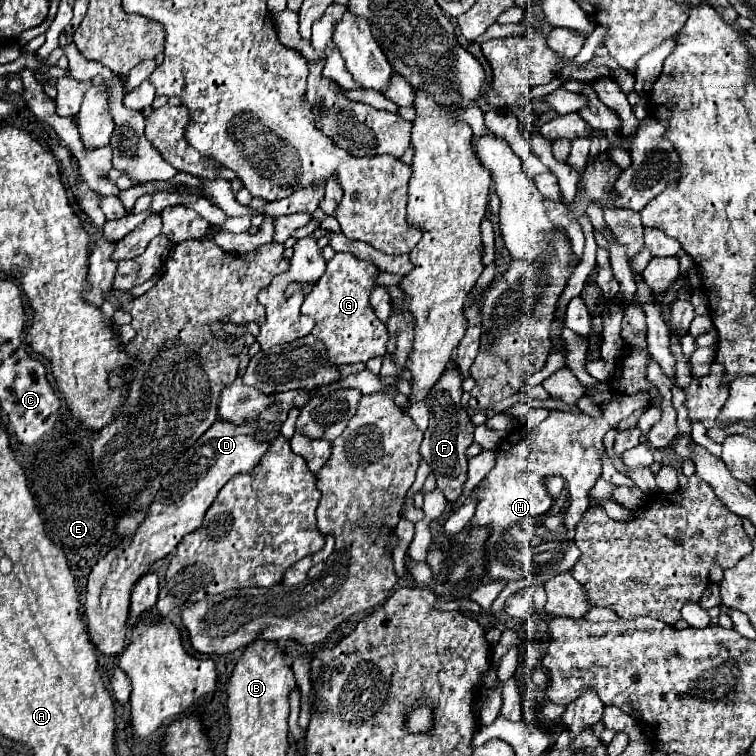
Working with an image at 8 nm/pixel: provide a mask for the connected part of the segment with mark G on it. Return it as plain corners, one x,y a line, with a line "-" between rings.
335,254
327,262
327,270
315,284
313,292
305,298
301,312
315,320
311,334
325,344
329,364
353,364
367,362
375,356
387,354
387,332
385,324
377,320
373,308
369,306
369,292
375,286
377,266
355,258
353,254

